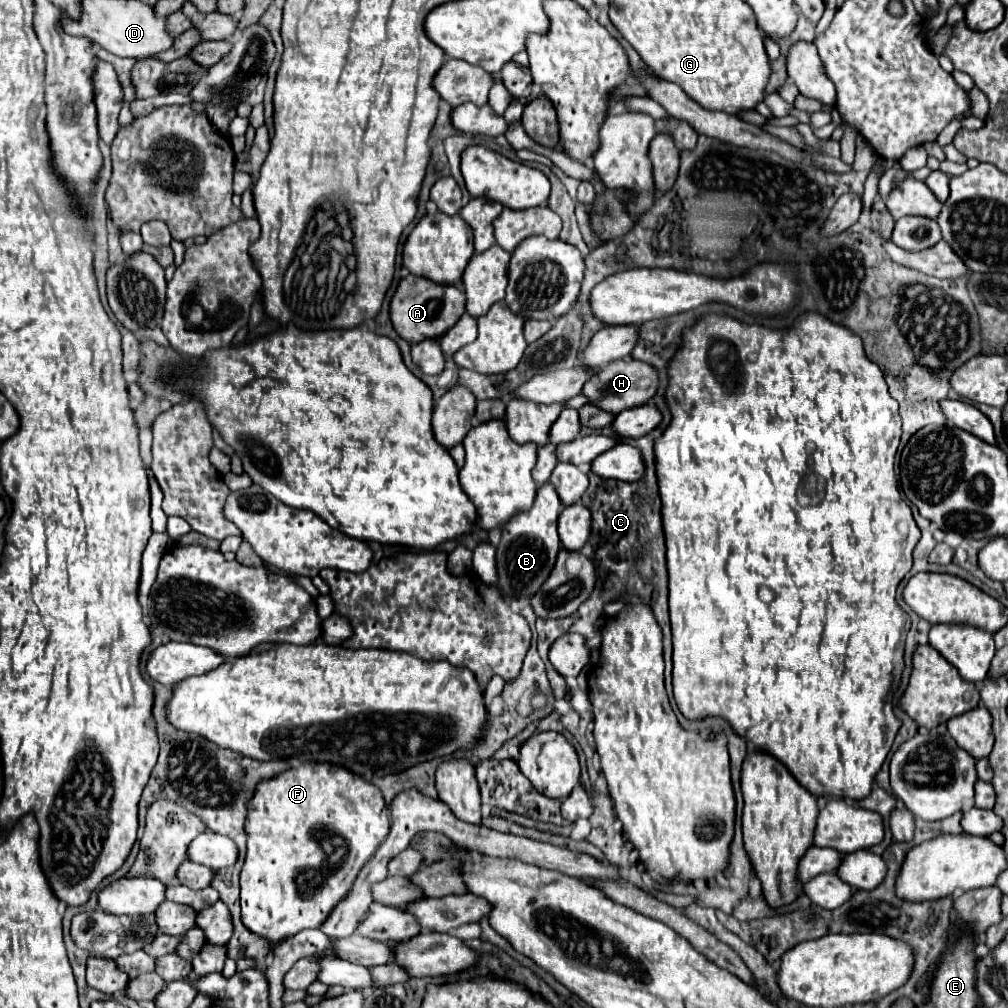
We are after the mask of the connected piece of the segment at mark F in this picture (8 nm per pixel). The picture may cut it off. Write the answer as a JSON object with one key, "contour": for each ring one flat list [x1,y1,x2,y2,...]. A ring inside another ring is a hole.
{"contour":[[300,765,300,767,292,767,284,773,280,773,274,779,266,779,258,785,254,797,250,799,248,805,248,819,246,819,246,835,248,835,248,853,246,853,246,861,240,873,240,907,242,907,242,923,256,935,260,935,262,939,268,941,268,945,278,945,280,941,294,937,296,933,300,933,302,929,318,929,328,915,332,913,332,909,350,893,360,869,364,867,364,863,370,859,370,855,374,855,374,851,380,847,380,843,388,837,390,831,390,817,388,817,388,809,384,803,384,797,380,793,378,787,366,783,360,777,354,777,348,769,340,769,336,765]]}

